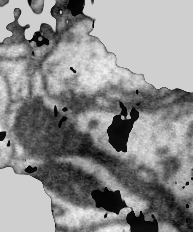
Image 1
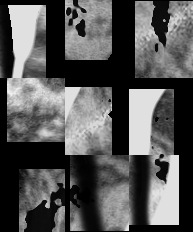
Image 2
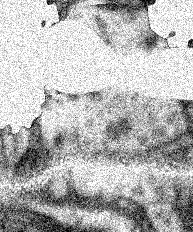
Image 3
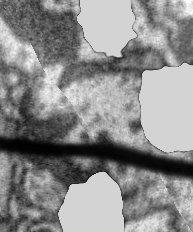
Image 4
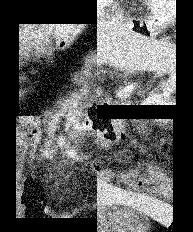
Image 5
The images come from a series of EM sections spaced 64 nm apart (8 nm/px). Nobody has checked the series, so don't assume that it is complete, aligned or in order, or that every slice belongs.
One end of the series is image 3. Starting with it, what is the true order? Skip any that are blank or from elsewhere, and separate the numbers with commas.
3, 1, 5, 2, 4

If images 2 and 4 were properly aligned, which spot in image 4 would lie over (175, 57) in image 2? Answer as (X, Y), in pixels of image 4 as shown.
(35, 183)

